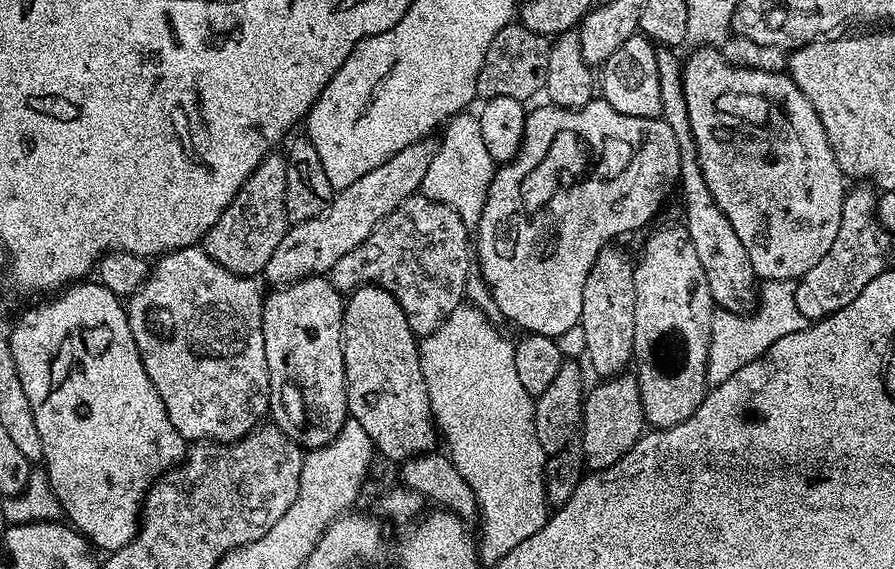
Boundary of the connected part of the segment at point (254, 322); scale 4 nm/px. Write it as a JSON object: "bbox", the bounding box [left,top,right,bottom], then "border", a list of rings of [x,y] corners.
{"bbox":[126,246,269,444],"border":[[[193,246],[179,248],[177,252],[169,252],[159,257],[148,273],[148,281],[127,301],[126,311],[130,330],[134,334],[134,342],[138,346],[142,366],[146,370],[150,382],[154,382],[154,386],[158,390],[158,394],[166,406],[166,414],[170,414],[170,422],[174,422],[174,430],[178,430],[178,434],[185,442],[230,444],[237,440],[243,440],[261,423],[259,420],[264,415],[266,417],[269,415],[268,367],[266,366],[266,342],[264,341],[264,296],[256,283],[255,279],[230,274],[228,270],[218,266],[218,262],[214,262],[214,258],[206,255],[203,247]]]}

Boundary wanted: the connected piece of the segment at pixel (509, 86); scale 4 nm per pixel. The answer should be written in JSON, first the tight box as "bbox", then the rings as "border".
{"bbox":[475,22,553,102],"border":[[[513,22],[502,26],[498,34],[494,34],[494,42],[484,49],[482,66],[476,70],[475,95],[484,100],[494,98],[518,98],[525,102],[531,96],[543,93],[546,89],[546,78],[553,71],[552,48],[549,37],[538,34],[534,30],[526,30],[526,26]]]}

